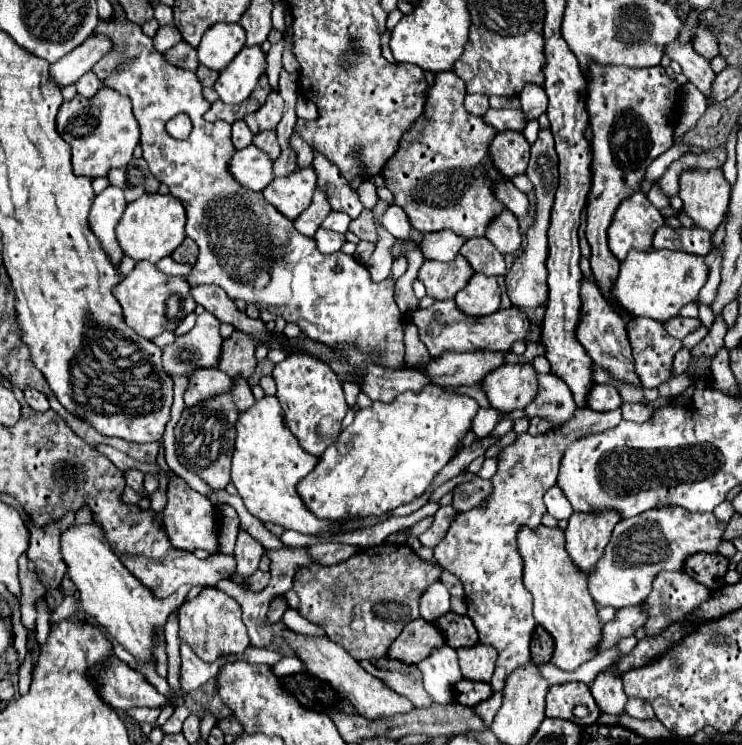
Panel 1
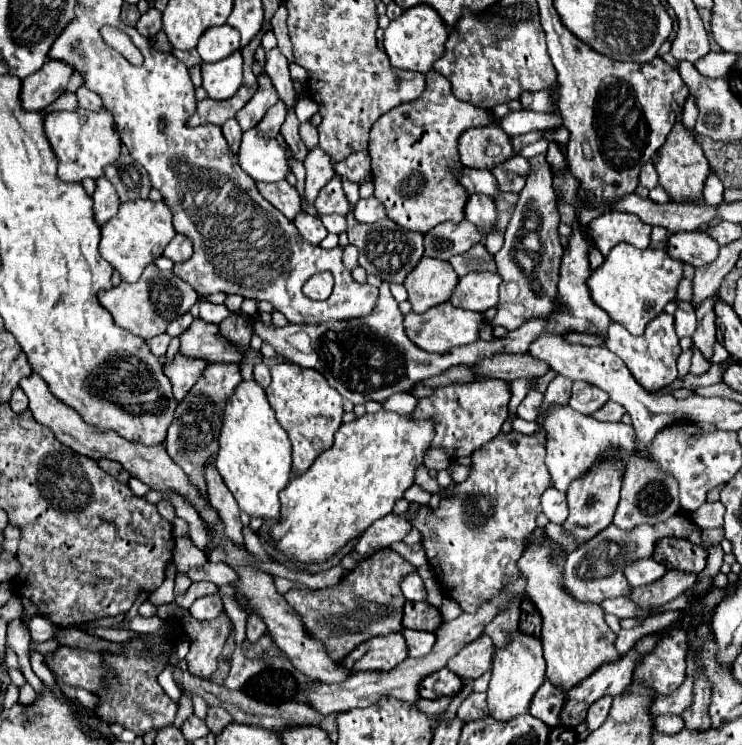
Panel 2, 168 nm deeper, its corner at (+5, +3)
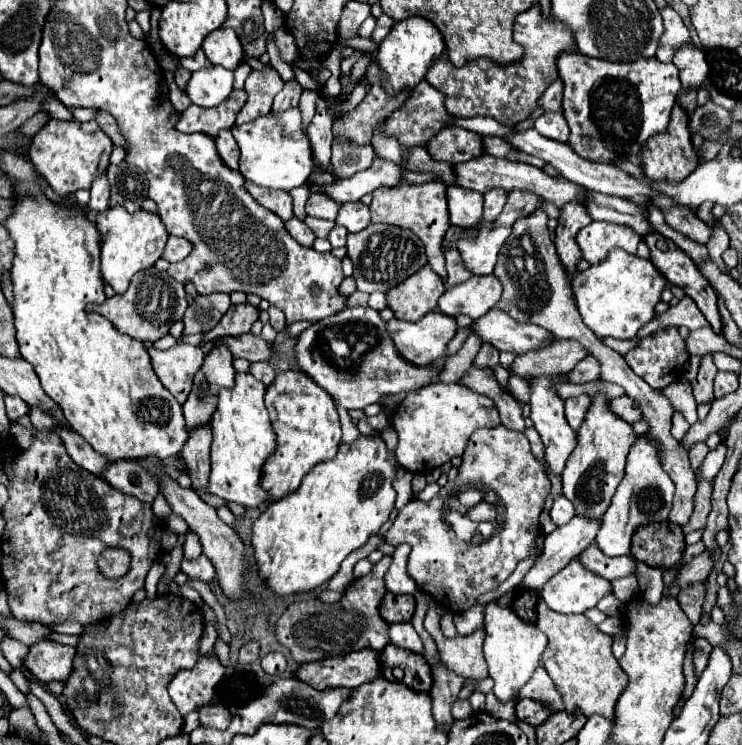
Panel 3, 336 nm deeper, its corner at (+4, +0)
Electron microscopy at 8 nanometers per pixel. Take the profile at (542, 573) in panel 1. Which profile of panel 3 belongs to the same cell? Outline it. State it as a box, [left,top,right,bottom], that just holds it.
[537,600,627,720]

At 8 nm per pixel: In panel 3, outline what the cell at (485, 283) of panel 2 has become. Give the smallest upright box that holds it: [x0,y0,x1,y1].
[439,276,501,318]

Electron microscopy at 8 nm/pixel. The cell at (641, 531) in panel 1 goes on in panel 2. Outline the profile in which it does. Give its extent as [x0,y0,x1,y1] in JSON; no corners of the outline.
[562,513,696,603]

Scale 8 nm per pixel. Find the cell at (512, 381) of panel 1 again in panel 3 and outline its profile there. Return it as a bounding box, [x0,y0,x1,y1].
[389,384,499,472]

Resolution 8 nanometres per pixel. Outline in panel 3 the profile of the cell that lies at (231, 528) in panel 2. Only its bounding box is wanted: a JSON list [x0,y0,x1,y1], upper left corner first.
[181,424,211,492]

